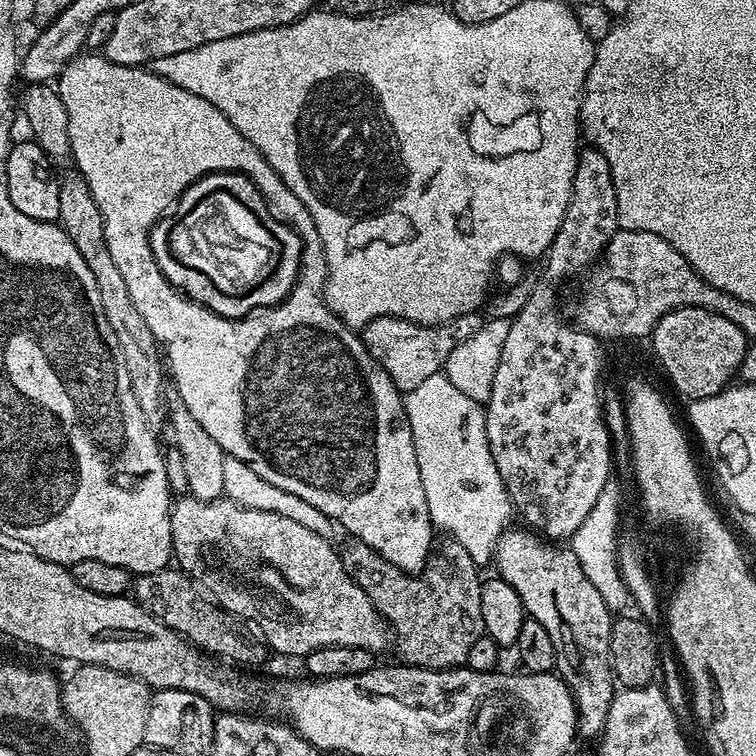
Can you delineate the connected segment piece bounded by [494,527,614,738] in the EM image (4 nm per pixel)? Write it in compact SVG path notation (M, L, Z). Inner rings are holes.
M509 527L500 535L500 541L496 544L494 564L496 560L496 568L500 571L497 572L499 579L510 582L510 586L518 590L525 613L531 619L537 620L546 630L546 634L550 634L550 642L554 642L556 651L555 671L564 681L564 685L572 689L572 697L576 699L579 735L599 737L604 730L608 704L614 695L612 659L608 656L614 619L613 609L608 608L606 602L602 602L602 594L598 594L598 590L594 590L594 582L586 578L571 547L549 542L535 531L520 528Z

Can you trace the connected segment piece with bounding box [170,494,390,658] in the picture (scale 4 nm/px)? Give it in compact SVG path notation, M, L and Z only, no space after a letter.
M191 494L181 496L173 503L170 518L175 563L229 617L241 616L257 624L263 643L271 651L273 648L284 656L303 658L326 646L354 646L373 654L379 654L387 644L389 647L389 625L370 602L366 590L344 569L339 551L314 530L306 530L299 522L282 518L282 514L250 510L227 498L199 500Z

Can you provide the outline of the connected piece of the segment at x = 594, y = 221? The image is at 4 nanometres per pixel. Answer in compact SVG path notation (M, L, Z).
M584 146L579 149L573 196L562 218L561 228L546 253L548 272L552 276L572 276L575 272L591 269L603 257L609 238L620 228L618 194L614 190L614 174L610 174L610 162L606 162L599 147L588 147L592 148Z

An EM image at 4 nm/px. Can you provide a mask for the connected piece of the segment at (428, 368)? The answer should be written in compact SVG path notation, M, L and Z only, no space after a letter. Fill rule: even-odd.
M473 314L461 316L455 323L420 325L397 316L383 316L374 318L362 329L362 339L366 350L379 362L382 370L390 374L394 386L403 394L443 369L446 358L450 358L450 350L454 350L461 337L471 336L480 328L482 320L478 317Z

